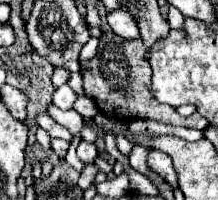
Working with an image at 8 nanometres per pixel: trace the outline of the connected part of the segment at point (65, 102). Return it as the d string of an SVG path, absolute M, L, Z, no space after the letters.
M61 85L61 87L53 93L53 103L55 103L59 109L73 109L75 97L77 97L77 93L75 93L69 85Z

